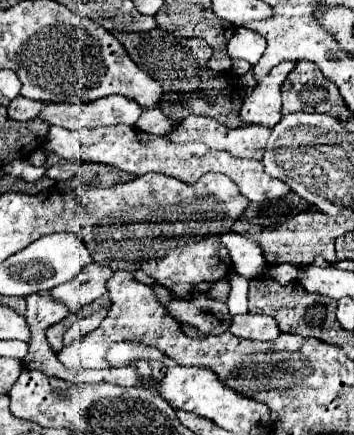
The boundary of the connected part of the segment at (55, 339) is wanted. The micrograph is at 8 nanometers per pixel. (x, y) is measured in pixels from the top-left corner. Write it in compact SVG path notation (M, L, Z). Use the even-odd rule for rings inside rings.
M70 313L66 319L62 319L60 323L56 323L56 325L52 325L52 327L48 327L48 329L46 329L46 339L48 339L48 343L50 343L50 347L52 347L54 351L60 351L62 335L70 329L72 321L74 321L74 315Z

